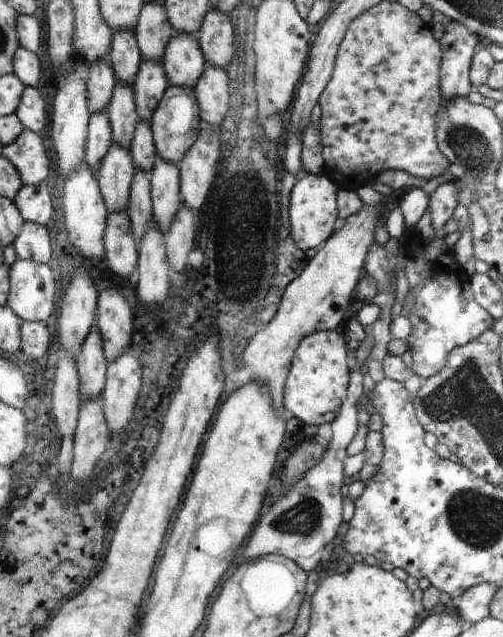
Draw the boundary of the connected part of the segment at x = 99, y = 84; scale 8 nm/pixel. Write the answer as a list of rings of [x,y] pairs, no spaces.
[[[97,59],[89,64],[88,75],[88,106],[92,113],[105,112],[112,93],[116,87],[116,75],[110,66],[110,61]]]

